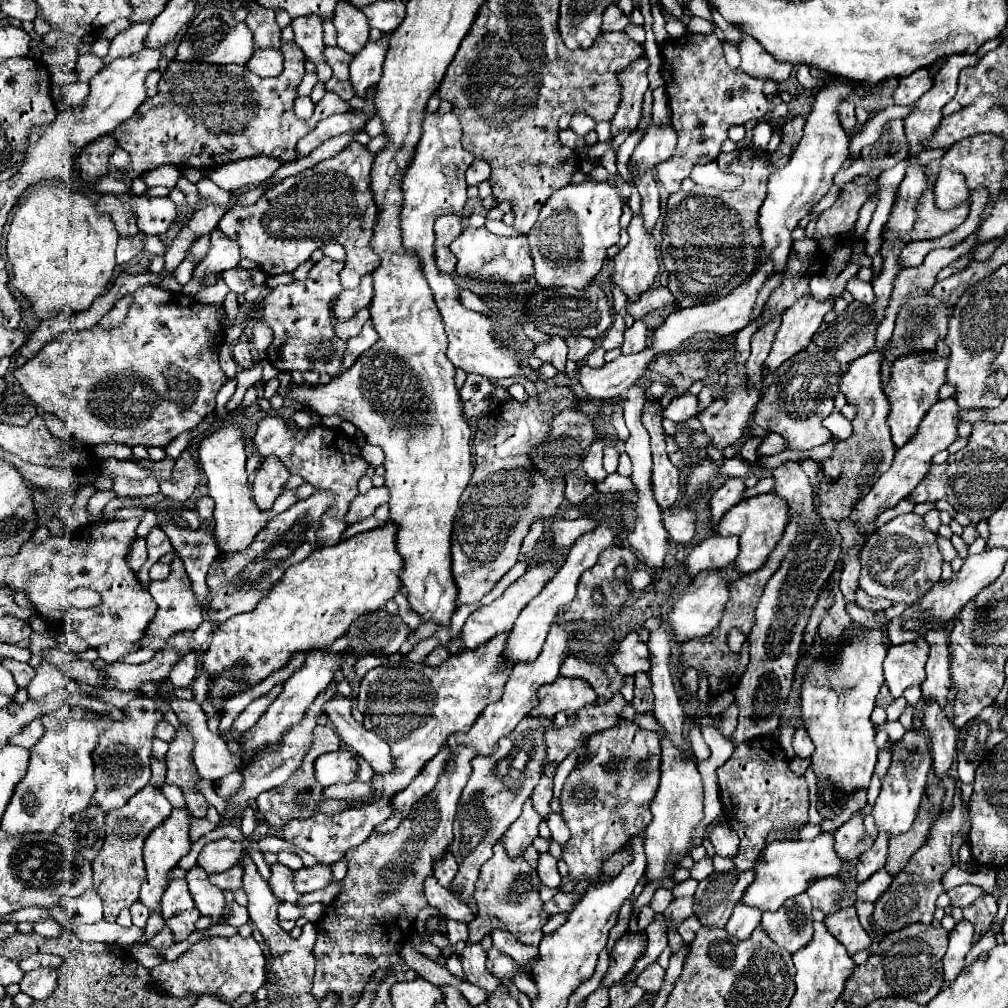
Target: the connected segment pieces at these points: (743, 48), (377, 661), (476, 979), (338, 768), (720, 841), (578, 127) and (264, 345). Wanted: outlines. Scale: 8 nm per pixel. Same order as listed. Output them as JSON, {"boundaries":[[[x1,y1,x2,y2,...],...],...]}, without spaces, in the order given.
{"boundaries":[[[743,35,743,41,739,45,741,53,741,71,757,77,757,79,771,79,775,83,783,83,789,79,793,65,791,63,779,63,775,61,753,37]],[[371,655,371,657,359,657,357,663,355,663,355,667,353,667,353,669,355,669,355,677,357,677,357,681,361,681,369,669,383,665,385,661,387,661,385,655,379,655,379,657,373,657,373,655]],[[479,943,477,945,465,945,465,949,463,949,463,971,465,971,467,981,483,987,487,991,487,995,493,995,495,989,501,985,501,981,487,971,485,961,487,961,487,953,483,951,483,947]],[[345,749,325,753,315,761,315,777,321,787,351,783,357,777,357,759]],[[717,825,717,827,707,827,709,839,715,847,715,853,719,857,729,857,733,859,739,849,739,837,735,831,729,829,729,825]],[[575,113,573,117,571,117,571,123,569,123,569,127,577,133,577,135,587,135,593,127,595,127,595,121,589,117,589,115,585,115,585,113]],[[257,321,252,327,252,340,256,350,267,350,273,340,271,328,265,322]]]}

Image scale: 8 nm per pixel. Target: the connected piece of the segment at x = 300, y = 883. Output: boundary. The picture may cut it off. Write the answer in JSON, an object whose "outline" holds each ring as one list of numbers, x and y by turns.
{"outline":[[315,865,315,867,303,867,299,871,295,871,295,891,299,895,309,893,309,891,317,891,327,887,331,881,331,867,325,865]]}

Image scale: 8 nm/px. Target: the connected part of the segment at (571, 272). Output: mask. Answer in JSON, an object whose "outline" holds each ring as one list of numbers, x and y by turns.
{"outline":[[571,183,541,207,541,213,531,229,529,245,535,265,535,281,541,289,553,287,577,287,585,289,591,285,595,275,601,271,607,247,619,241,619,217,623,201,617,187,611,183]]}

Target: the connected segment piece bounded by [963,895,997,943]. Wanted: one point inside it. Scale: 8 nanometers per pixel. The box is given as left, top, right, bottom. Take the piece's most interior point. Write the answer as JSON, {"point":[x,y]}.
{"point":[982,913]}

